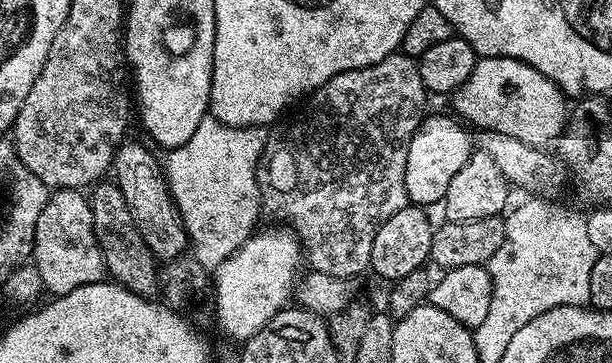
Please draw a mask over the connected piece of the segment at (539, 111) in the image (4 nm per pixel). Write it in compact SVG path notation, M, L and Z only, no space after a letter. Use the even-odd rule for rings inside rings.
M511 57L478 58L471 75L452 92L452 99L456 114L470 128L482 127L482 132L515 137L524 143L552 144L567 122L567 99L562 91L539 69Z

